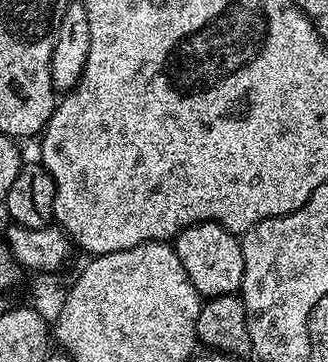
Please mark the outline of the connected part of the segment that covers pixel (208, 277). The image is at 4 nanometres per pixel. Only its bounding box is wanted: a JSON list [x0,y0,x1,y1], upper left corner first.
[174,221,244,298]

